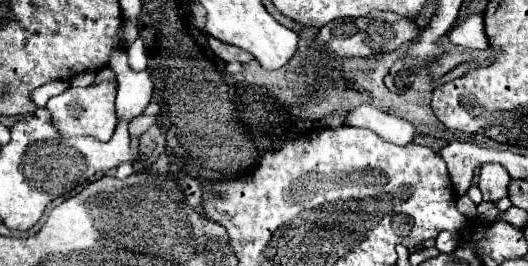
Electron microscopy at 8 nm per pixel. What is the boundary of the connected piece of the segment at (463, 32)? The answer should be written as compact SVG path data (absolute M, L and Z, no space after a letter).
M480 16L466 18L464 22L449 31L448 37L450 42L456 46L466 46L474 50L488 48L488 38L484 34L484 22Z

